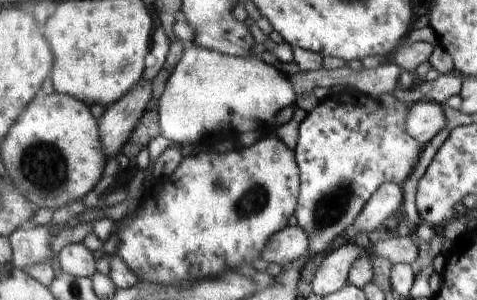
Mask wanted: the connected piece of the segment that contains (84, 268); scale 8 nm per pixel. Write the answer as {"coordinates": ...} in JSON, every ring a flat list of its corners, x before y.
{"coordinates":[[82,243,70,244,59,251,55,266,76,277,91,278,97,271,97,257]]}

